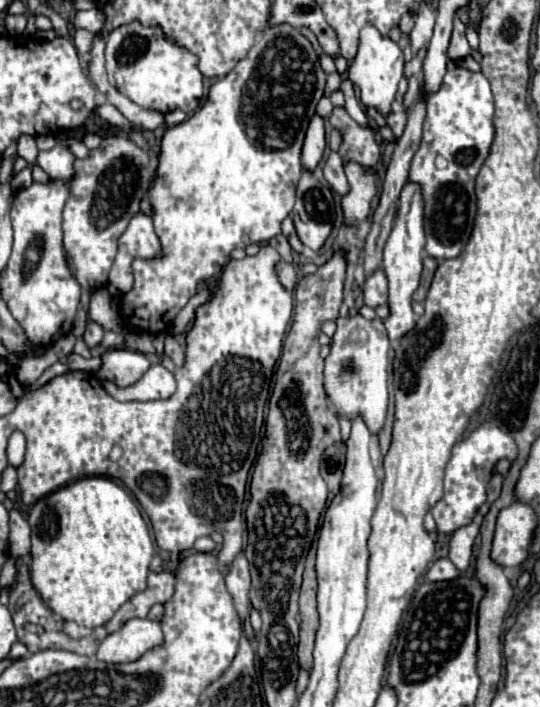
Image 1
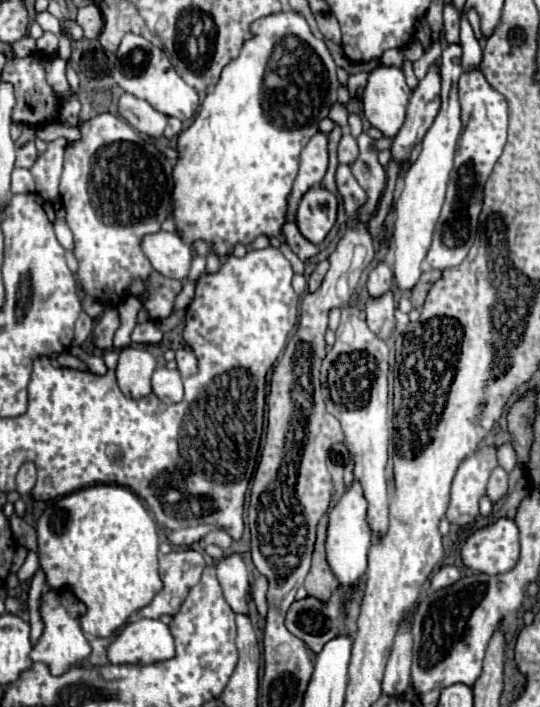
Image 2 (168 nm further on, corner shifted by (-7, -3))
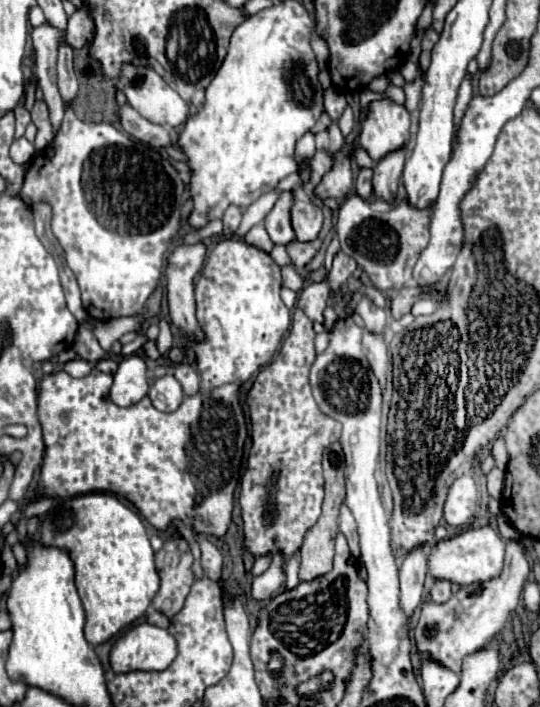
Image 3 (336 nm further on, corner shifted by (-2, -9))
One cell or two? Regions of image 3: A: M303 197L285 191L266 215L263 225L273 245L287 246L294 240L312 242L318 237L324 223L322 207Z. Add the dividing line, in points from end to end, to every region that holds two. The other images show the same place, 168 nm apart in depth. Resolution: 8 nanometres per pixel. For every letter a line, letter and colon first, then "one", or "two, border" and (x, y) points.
A: two, border (295, 195), (290, 206), (289, 218), (296, 239)

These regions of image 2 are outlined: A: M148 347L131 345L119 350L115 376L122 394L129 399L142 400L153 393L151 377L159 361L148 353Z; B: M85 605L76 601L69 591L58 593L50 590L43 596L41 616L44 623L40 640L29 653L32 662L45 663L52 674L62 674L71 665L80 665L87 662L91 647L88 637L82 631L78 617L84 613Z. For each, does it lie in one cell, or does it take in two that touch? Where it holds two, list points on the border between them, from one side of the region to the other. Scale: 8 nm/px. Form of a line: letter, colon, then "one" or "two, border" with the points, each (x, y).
A: one
B: one

